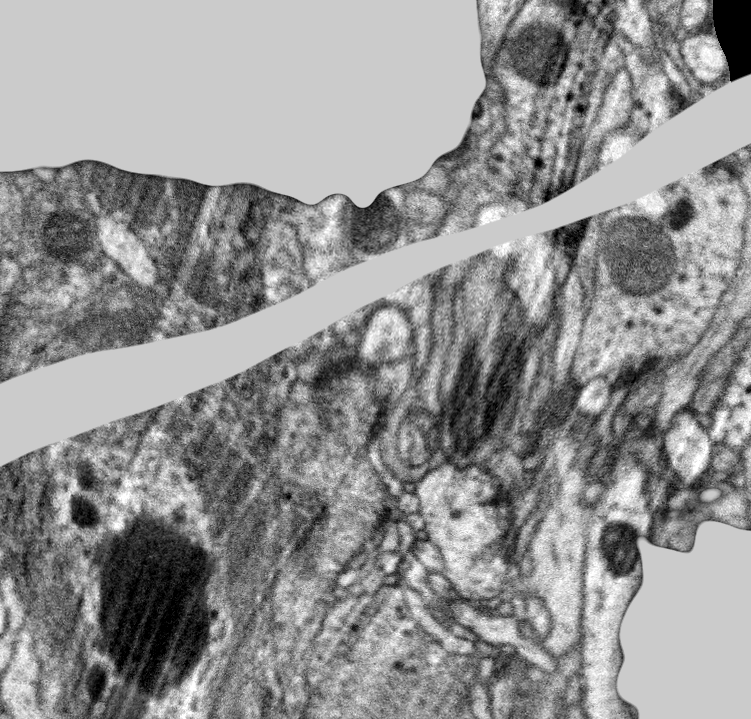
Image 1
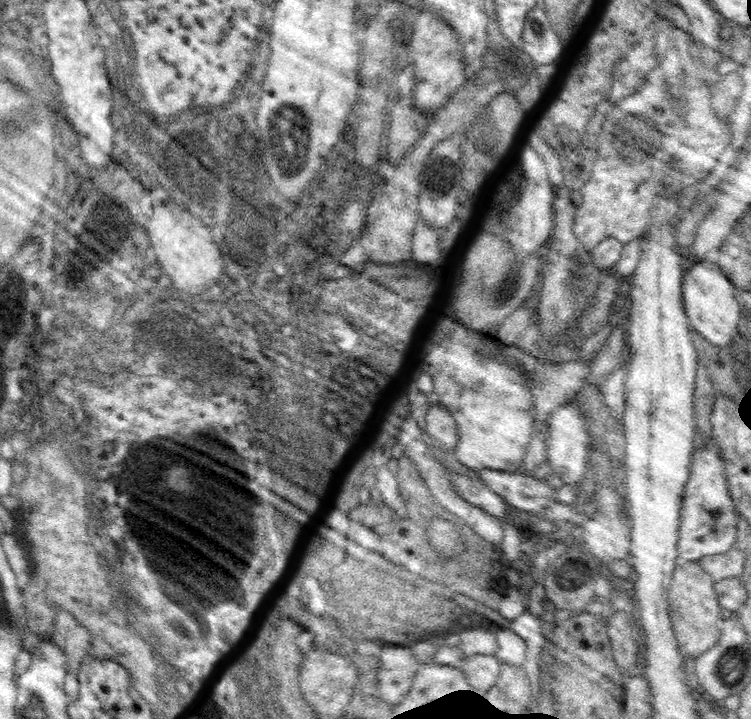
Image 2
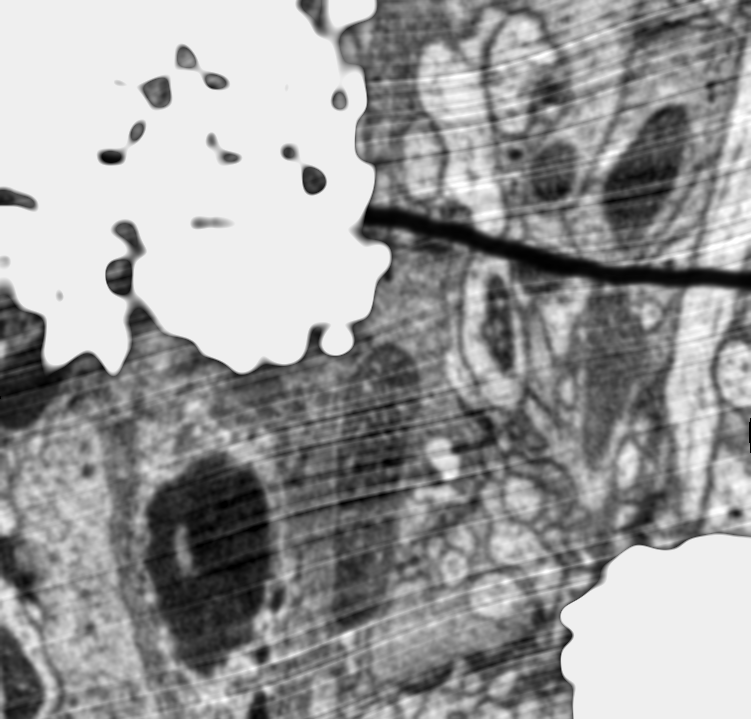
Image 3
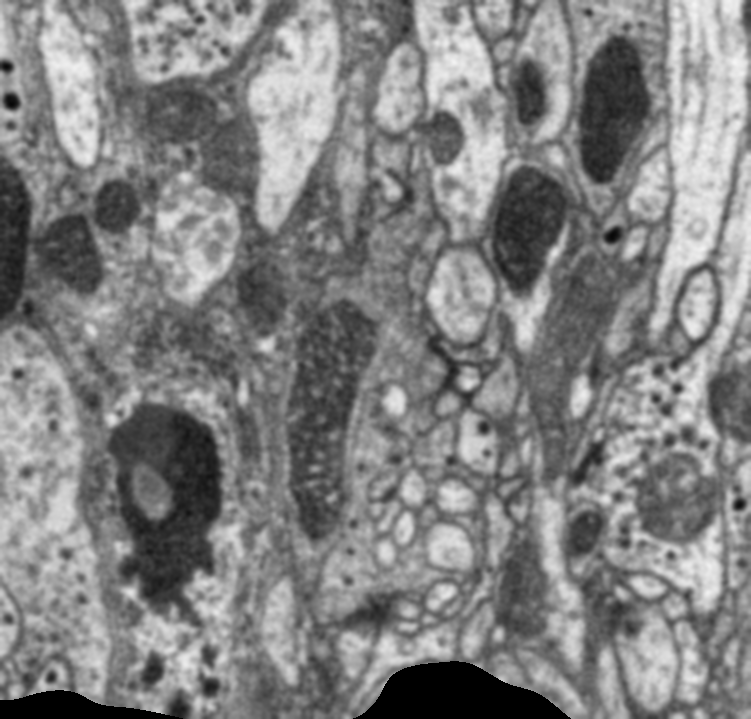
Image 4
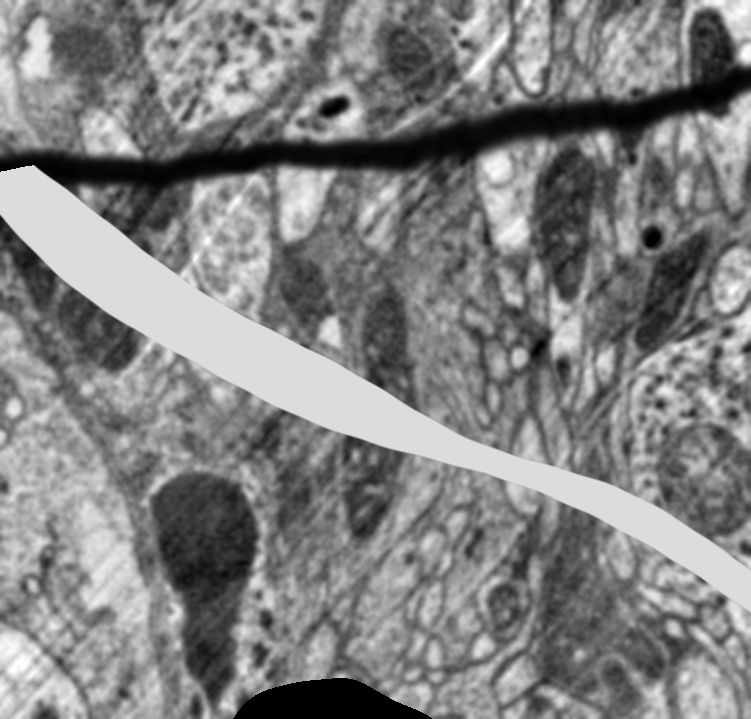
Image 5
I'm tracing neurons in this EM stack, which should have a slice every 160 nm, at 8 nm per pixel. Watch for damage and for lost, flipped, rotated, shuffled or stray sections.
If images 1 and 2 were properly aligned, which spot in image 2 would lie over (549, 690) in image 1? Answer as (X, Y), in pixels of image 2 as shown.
(591, 575)

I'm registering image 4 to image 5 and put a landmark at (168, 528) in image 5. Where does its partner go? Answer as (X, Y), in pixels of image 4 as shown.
(126, 465)

